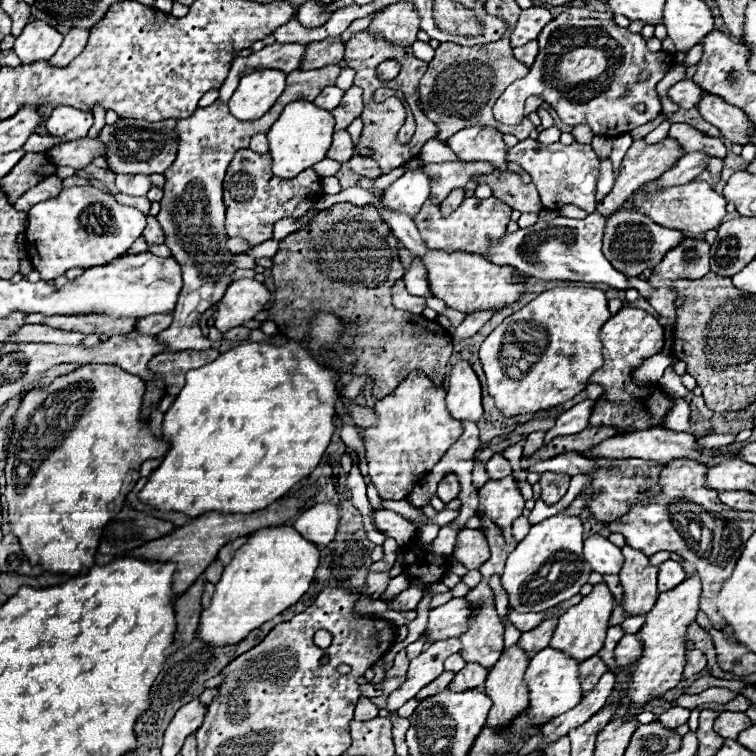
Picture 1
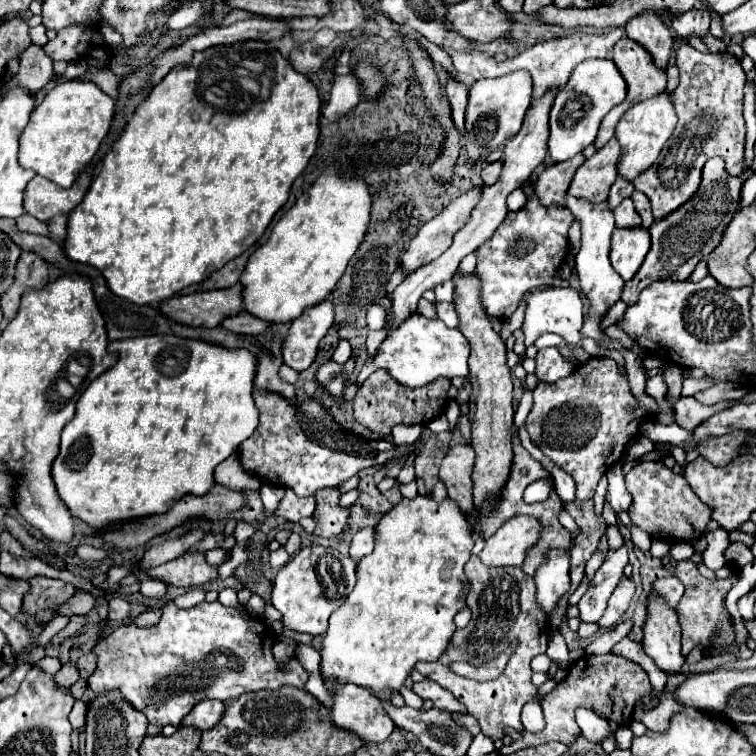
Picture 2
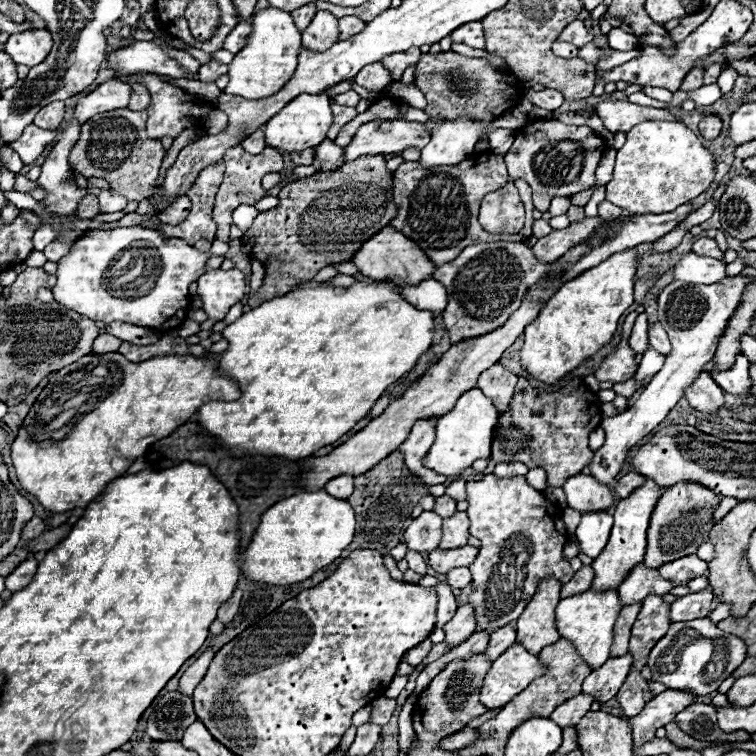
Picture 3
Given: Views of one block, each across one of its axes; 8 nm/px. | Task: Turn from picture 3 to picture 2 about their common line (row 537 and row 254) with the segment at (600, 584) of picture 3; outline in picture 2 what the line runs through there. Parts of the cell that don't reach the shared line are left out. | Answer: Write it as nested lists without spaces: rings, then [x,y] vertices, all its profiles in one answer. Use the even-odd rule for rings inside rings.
[[[616,228],[612,234],[612,250],[610,250],[610,262],[614,270],[624,278],[630,280],[640,264],[644,262],[644,256],[650,248],[650,236],[646,228]]]

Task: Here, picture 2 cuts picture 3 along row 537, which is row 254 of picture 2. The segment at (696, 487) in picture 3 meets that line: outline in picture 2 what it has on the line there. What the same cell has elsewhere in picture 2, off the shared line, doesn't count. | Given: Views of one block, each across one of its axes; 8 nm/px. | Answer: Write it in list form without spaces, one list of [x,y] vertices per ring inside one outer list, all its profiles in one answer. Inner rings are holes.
[[[714,156],[704,164],[702,182],[700,182],[700,188],[696,190],[696,196],[692,196],[692,200],[684,202],[680,208],[676,208],[674,212],[656,220],[650,226],[652,248],[646,254],[634,278],[624,284],[622,300],[628,306],[636,304],[640,292],[656,280],[688,280],[690,278],[696,264],[720,244],[724,236],[724,228],[732,222],[732,216],[736,216],[740,208],[742,184],[744,180],[740,176],[728,176],[722,156]]]

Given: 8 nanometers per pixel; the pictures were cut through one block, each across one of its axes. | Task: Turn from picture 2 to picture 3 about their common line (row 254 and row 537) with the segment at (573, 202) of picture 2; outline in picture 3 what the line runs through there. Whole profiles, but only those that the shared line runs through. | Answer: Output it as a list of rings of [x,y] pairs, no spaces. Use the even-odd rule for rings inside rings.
[[[608,512],[582,514],[582,520],[576,528],[576,538],[580,542],[580,550],[586,556],[596,558],[608,544],[610,528],[612,528],[612,516]]]

